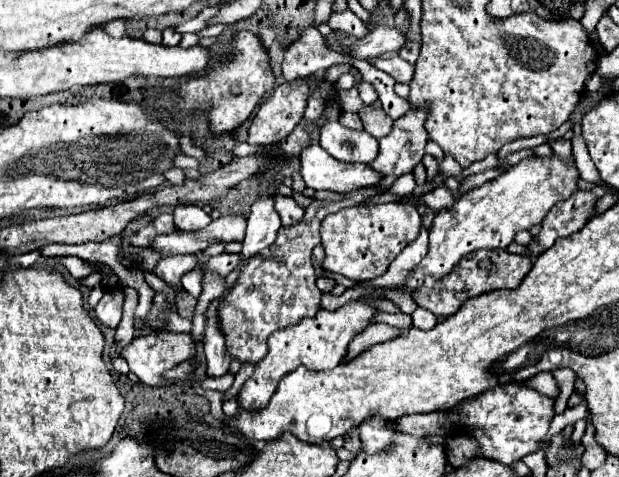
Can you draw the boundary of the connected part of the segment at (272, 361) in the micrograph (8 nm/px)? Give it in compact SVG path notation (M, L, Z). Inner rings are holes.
M360 298L358 302L352 300L346 306L342 306L336 312L320 310L314 318L304 318L296 326L288 326L284 330L276 330L268 338L268 354L254 366L252 376L244 382L240 394L238 394L238 408L256 412L268 406L268 400L278 388L278 382L288 372L294 372L298 366L306 366L308 370L320 372L320 370L332 370L340 364L340 360L346 354L348 342L362 332L364 326L370 324L376 310L370 306L372 298Z

